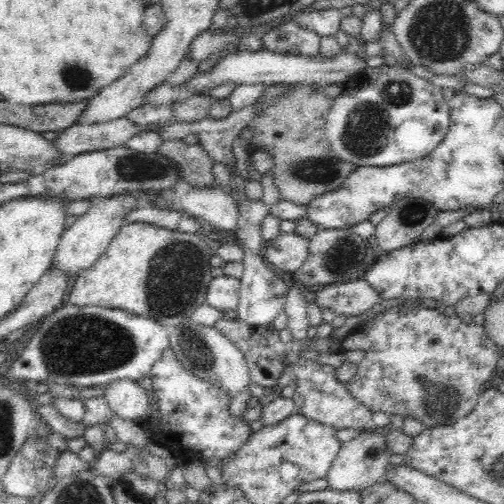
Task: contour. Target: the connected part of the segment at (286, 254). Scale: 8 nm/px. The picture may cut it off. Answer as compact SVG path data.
M280 233L270 244L264 244L263 259L280 274L294 274L309 255L309 240L298 233Z

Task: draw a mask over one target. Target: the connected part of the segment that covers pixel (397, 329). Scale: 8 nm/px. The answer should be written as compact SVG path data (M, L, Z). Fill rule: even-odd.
M419 303L419 306L400 310L394 306L372 317L368 324L346 335L339 352L346 355L348 363L358 367L356 376L346 383L346 389L357 402L364 404L371 413L382 411L390 415L410 416L432 428L452 426L474 410L481 395L480 388L495 370L499 359L497 350L497 344L474 321L465 324L458 318L458 313L446 316L436 311L431 303Z

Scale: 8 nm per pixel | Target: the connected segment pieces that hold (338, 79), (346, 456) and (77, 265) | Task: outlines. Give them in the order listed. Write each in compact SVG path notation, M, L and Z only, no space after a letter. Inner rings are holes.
M240 47L237 51L218 58L208 71L197 71L180 84L173 85L162 82L154 86L152 90L148 90L142 96L140 106L144 104L149 104L152 107L174 106L176 103L187 101L193 96L204 95L211 88L230 81L236 86L239 84L264 84L269 87L278 83L294 85L300 83L303 85L318 84L318 86L324 88L330 86L330 84L342 85L351 77L361 73L364 66L366 66L366 61L362 60L360 56L350 53L341 52L338 56L326 58L322 57L320 53L316 56L300 56L267 51L264 48L251 51Z
M390 425L386 428L364 430L352 440L342 443L326 476L330 484L329 488L338 491L362 492L366 488L382 482L389 467L388 459L392 455L391 450L387 447L387 434L390 430Z
M128 192L125 194L124 202L120 202L116 197L107 200L92 198L91 207L87 212L78 216L74 223L66 227L61 234L50 266L54 271L60 271L68 280L71 276L78 276L96 262L96 259L108 248L112 238L118 234L120 226L125 223L124 214L136 207L136 198Z

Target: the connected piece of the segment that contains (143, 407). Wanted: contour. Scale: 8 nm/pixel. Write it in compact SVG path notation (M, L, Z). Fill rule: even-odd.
M116 380L105 386L106 401L113 414L128 421L145 421L149 414L149 397L137 382Z

